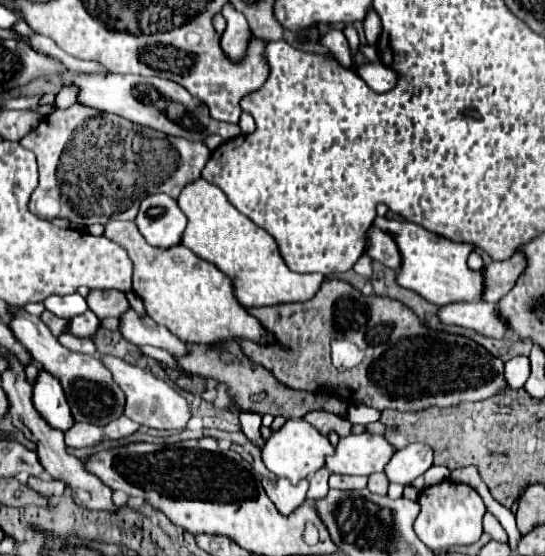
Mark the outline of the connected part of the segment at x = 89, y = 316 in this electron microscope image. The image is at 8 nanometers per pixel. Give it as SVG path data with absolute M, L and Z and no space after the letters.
M87 310L85 314L71 318L69 332L77 334L79 338L89 338L89 336L93 336L99 330L99 326L101 326L101 320L91 310Z

